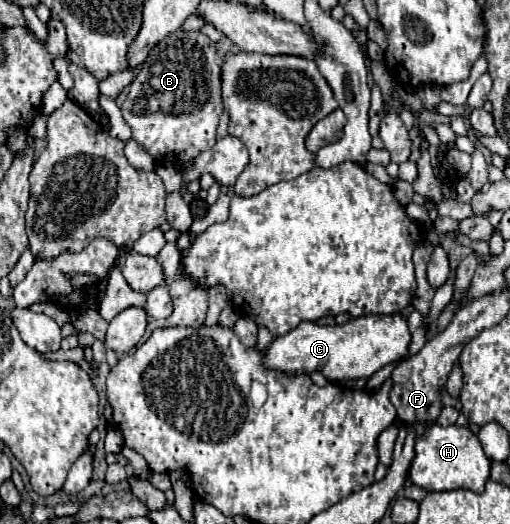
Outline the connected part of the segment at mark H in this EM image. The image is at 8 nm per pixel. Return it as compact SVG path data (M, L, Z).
M434 423L414 443L414 459L408 471L406 483L418 485L424 491L452 491L452 489L470 489L476 493L484 491L484 483L490 475L490 459L484 455L478 437L458 425L442 427Z

